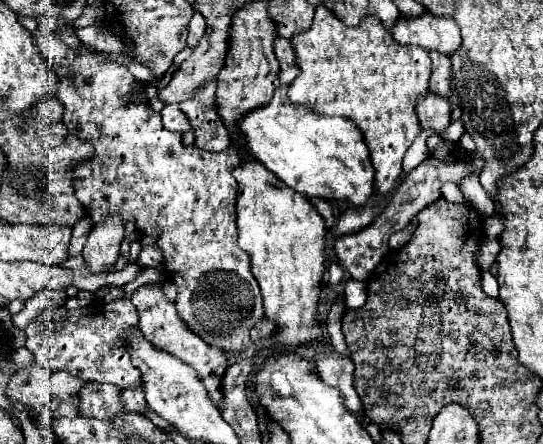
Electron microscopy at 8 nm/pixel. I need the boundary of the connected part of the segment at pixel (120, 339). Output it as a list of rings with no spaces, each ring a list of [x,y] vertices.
[[[126,300],[92,302],[86,308],[68,310],[64,306],[46,308],[34,322],[26,326],[26,348],[34,354],[34,362],[48,370],[66,370],[84,382],[108,382],[118,388],[140,388],[142,372],[132,364],[126,350],[126,332],[140,322],[136,306]]]

